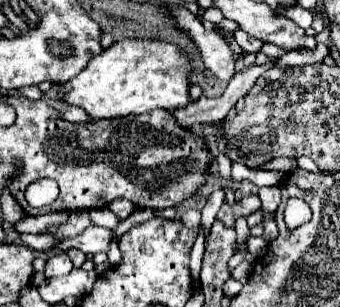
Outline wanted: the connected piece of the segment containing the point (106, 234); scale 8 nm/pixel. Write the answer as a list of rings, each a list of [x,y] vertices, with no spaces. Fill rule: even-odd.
[[[89,226],[85,228],[79,236],[73,238],[65,238],[61,242],[55,244],[55,250],[59,252],[67,252],[71,248],[77,248],[85,254],[97,254],[97,252],[107,252],[109,250],[109,242],[111,242],[111,230],[109,228],[99,228],[99,226]]]

